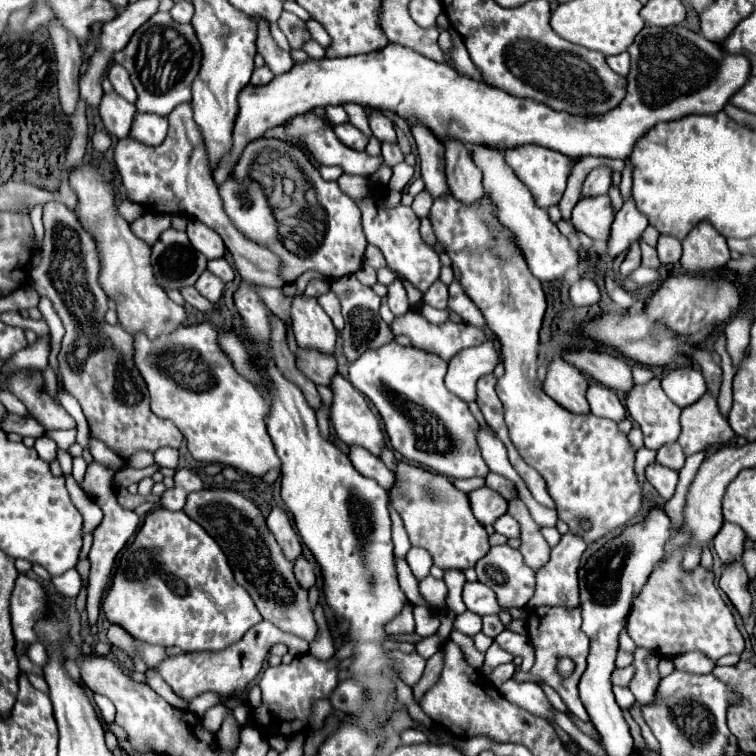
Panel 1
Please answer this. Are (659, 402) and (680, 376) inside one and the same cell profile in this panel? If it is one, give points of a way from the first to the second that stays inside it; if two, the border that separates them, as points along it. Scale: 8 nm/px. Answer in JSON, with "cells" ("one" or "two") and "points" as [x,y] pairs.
{"cells":"two","points":[[661,376],[662,390],[664,390],[666,396],[676,406],[682,409]]}

